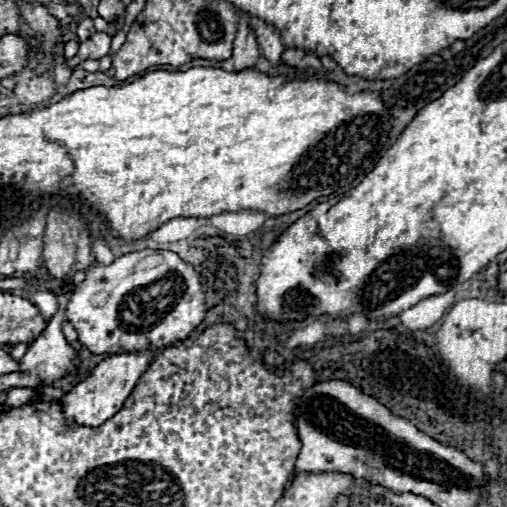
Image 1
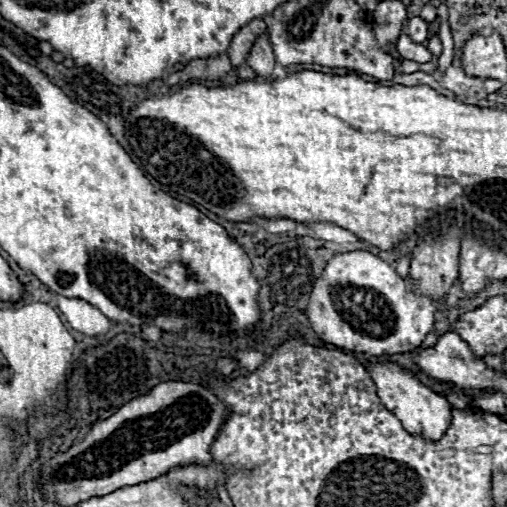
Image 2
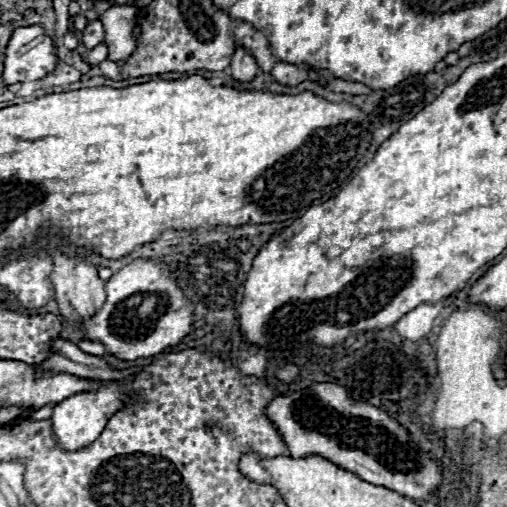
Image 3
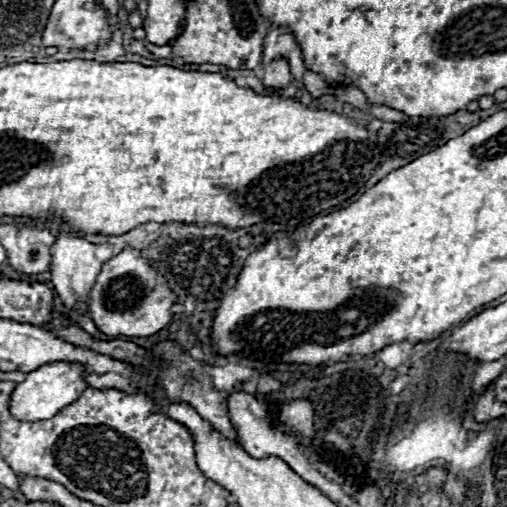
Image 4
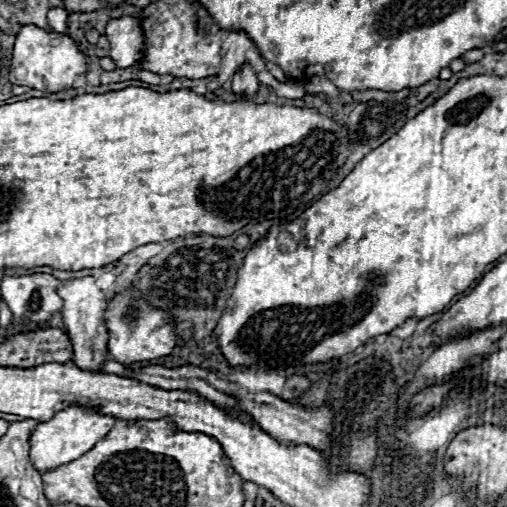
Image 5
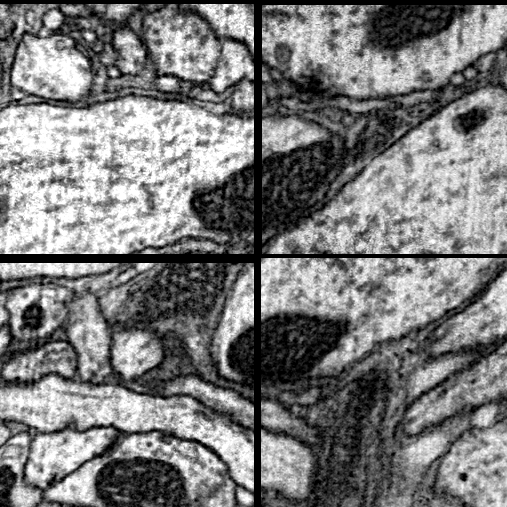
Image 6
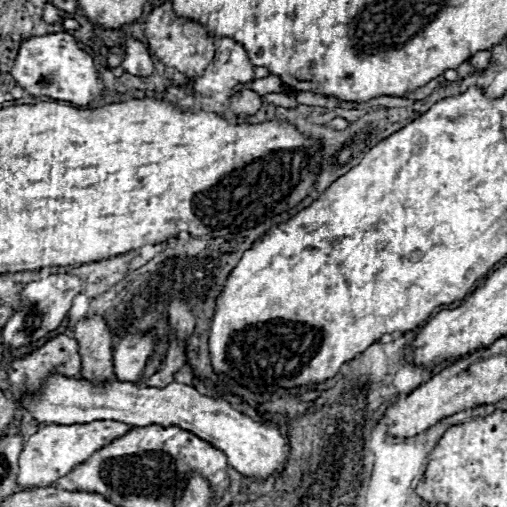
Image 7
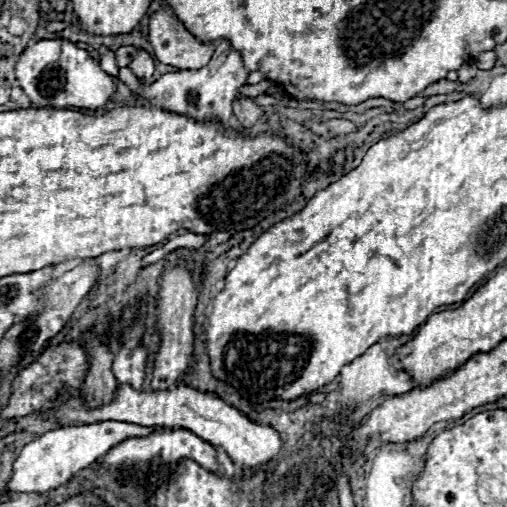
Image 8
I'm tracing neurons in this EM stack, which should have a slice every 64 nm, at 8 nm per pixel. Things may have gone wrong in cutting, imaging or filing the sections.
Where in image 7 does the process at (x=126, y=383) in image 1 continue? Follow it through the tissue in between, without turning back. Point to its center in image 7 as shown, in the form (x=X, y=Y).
(x=50, y=455)

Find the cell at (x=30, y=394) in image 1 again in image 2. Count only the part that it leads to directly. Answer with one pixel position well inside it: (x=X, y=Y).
(x=492, y=404)

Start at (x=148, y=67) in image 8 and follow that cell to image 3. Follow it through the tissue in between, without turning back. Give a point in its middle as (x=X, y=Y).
(x=121, y=23)

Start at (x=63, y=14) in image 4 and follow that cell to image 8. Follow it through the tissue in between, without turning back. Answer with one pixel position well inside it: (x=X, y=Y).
(x=55, y=74)

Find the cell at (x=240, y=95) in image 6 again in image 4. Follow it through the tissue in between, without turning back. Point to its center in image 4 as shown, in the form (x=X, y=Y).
(x=277, y=77)

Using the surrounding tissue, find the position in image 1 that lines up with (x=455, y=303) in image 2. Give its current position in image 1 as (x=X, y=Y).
(x=51, y=303)

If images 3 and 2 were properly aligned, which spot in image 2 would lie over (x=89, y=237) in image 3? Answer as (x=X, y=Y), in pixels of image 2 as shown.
(x=417, y=237)

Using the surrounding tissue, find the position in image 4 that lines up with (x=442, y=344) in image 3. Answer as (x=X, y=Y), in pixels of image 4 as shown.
(x=422, y=377)

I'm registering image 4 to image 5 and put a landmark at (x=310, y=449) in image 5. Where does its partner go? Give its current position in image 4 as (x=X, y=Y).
(x=273, y=456)

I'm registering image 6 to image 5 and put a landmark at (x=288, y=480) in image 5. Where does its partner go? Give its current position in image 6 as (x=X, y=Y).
(x=295, y=484)

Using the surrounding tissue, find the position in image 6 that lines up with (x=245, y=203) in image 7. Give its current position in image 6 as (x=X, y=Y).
(x=245, y=206)

